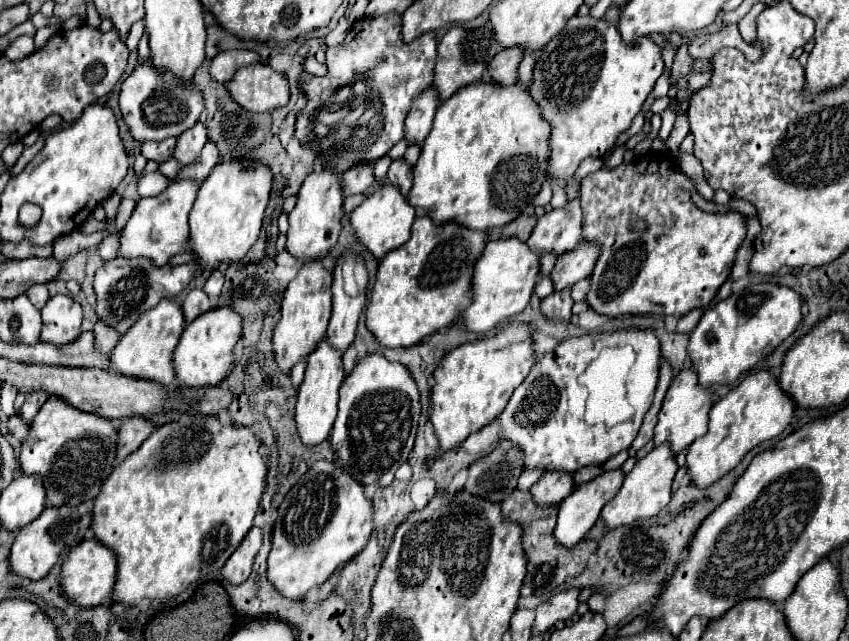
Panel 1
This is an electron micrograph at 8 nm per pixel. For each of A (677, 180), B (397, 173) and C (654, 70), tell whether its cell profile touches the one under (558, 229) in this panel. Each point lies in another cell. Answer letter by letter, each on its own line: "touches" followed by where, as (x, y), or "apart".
A: touches (581, 218)
B: apart
C: touches (562, 206)

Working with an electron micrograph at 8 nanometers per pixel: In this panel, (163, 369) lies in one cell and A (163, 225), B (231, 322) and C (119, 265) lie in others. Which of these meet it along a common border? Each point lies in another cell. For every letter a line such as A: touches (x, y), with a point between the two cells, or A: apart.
A: apart
B: touches (173, 353)
C: touches (144, 312)

